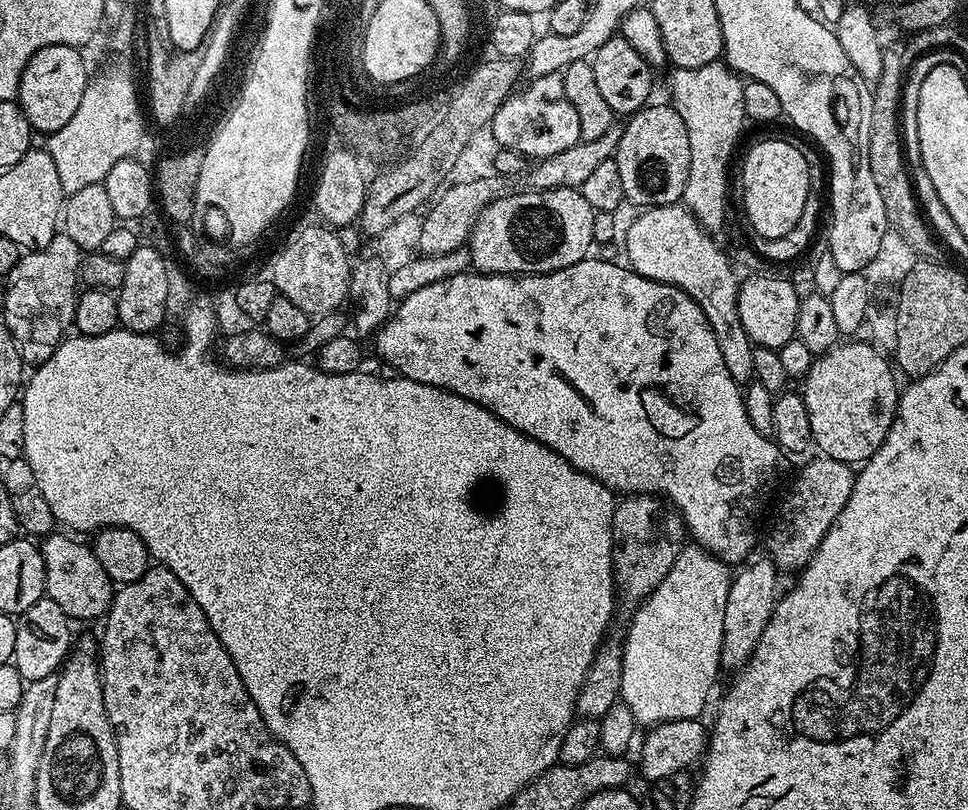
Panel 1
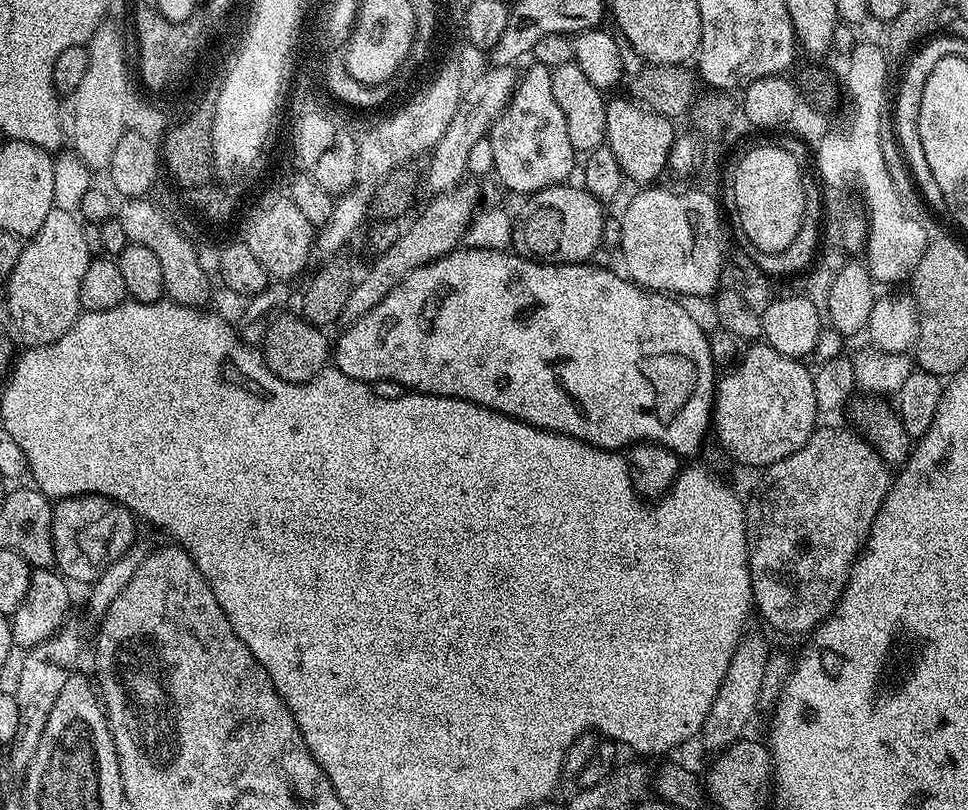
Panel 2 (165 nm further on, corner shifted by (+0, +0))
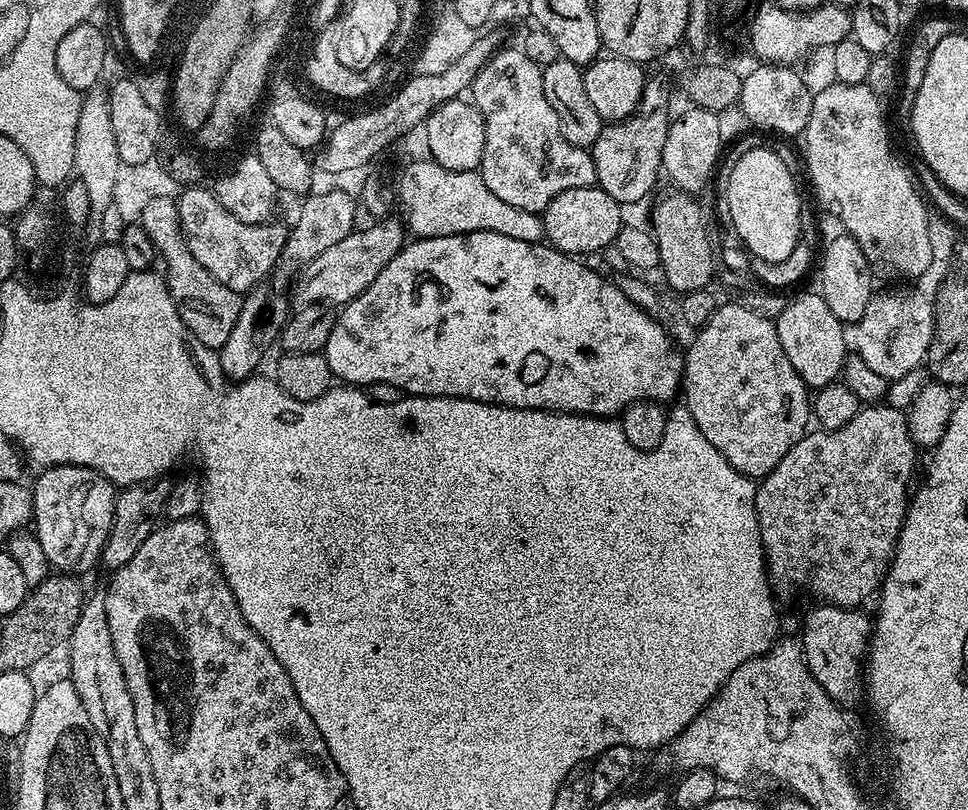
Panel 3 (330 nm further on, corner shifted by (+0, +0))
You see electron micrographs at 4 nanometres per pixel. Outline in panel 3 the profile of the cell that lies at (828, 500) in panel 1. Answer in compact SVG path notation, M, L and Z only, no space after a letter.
M881 402L871 406L861 407L858 414L854 414L854 418L850 418L850 422L846 422L846 426L842 426L838 430L830 430L829 432L823 430L809 431L796 445L789 450L786 454L786 458L782 458L782 462L778 462L778 466L774 466L774 470L770 475L763 477L759 481L756 489L756 517L758 518L758 526L760 527L760 537L762 538L762 546L764 547L764 558L766 561L766 567L768 569L768 579L774 585L775 591L780 592L805 592L808 596L813 596L813 601L823 602L825 605L834 608L855 608L859 609L860 604L864 604L868 599L875 597L880 591L880 585L884 583L884 576L888 572L888 568L892 565L892 558L896 554L896 543L900 537L900 531L904 525L904 513L908 511L910 503L910 488L908 492L908 483L912 480L912 471L916 468L916 454L918 454L918 447L911 440L910 430L908 429L908 417L903 411L894 409L887 402Z

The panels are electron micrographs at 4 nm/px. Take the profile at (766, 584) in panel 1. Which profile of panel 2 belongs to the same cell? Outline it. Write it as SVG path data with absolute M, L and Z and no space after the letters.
M745 635L739 646L734 650L734 658L730 658L730 666L726 666L726 676L722 678L722 686L718 686L718 694L714 694L714 702L710 706L710 714L706 714L706 722L700 727L699 739L704 739L706 747L712 754L719 754L728 749L735 740L741 739L756 712L756 707L762 704L762 682L766 674L770 647L760 636Z

